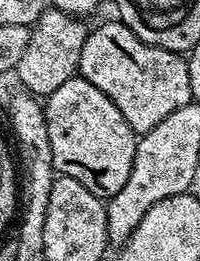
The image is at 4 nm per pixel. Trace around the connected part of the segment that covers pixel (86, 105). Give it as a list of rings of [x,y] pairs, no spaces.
[[[75,75],[65,86],[57,86],[45,100],[49,146],[53,150],[52,168],[60,176],[77,178],[100,198],[110,198],[129,182],[137,134],[125,122],[121,110],[97,86]]]

